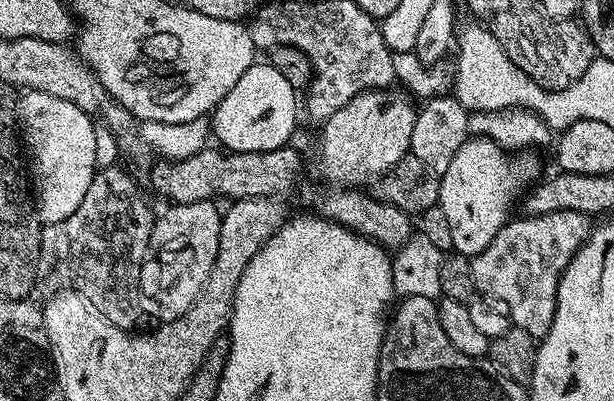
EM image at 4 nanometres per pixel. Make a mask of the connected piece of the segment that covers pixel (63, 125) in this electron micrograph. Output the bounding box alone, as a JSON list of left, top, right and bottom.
[16,91,98,225]

